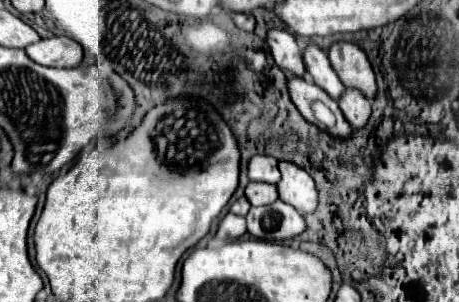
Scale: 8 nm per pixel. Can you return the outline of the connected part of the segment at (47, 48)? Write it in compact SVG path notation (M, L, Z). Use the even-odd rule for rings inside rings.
M49 37L33 43L25 53L39 65L45 67L77 67L83 59L83 49L69 37Z

